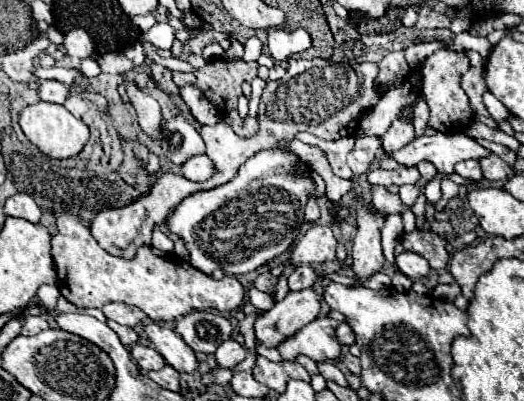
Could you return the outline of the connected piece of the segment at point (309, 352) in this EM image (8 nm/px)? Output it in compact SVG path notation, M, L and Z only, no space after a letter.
M318 317L302 327L294 337L278 345L282 359L296 361L298 355L306 355L316 363L336 361L340 357L340 343L334 339L334 319Z

